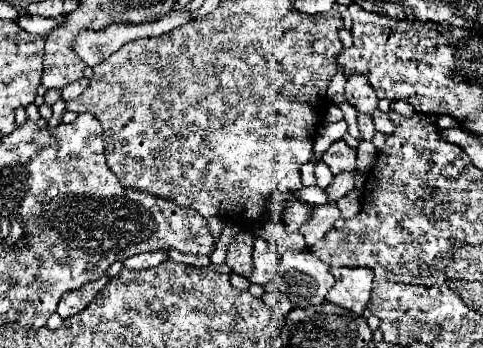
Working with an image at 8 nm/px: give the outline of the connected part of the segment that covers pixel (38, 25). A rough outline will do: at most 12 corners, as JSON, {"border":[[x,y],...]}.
{"border":[[22,16],[18,26],[32,36],[46,36],[62,20]]}

